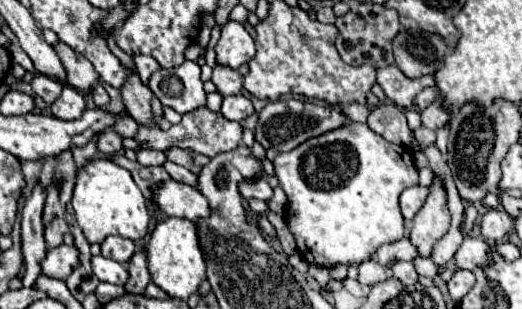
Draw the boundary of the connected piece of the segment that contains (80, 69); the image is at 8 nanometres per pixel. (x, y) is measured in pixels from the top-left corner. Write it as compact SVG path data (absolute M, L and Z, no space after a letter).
M59 42L55 44L57 54L61 56L61 62L67 70L67 84L81 90L81 92L89 92L97 82L99 82L99 74L95 70L95 66L81 54L73 52L67 44Z

